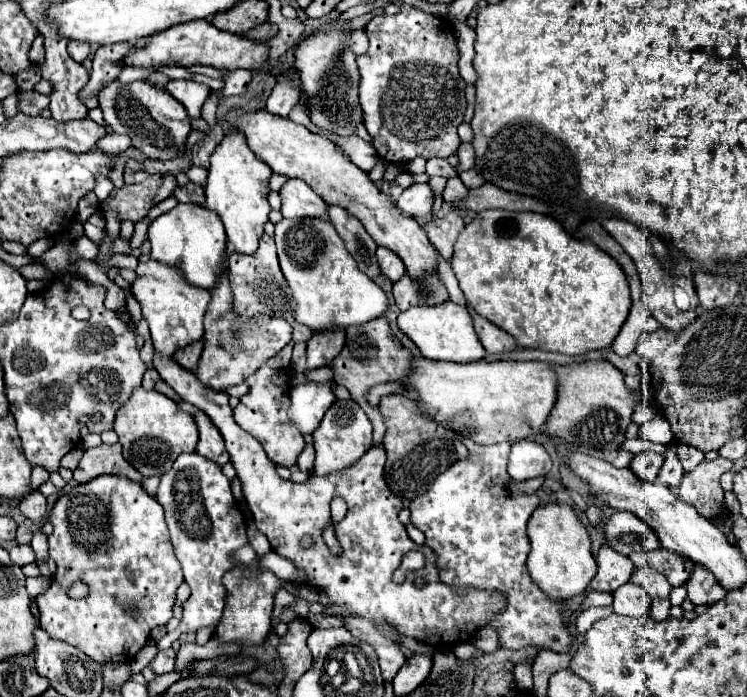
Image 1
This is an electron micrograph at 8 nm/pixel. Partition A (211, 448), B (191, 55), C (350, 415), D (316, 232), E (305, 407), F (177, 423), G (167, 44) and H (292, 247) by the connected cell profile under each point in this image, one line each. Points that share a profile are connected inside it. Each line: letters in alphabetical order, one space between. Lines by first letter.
A
B G
C
D H
E
F

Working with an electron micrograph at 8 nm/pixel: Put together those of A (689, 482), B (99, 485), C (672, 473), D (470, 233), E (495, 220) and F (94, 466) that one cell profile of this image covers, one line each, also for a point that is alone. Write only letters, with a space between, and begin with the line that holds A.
A
B
C
D E
F

